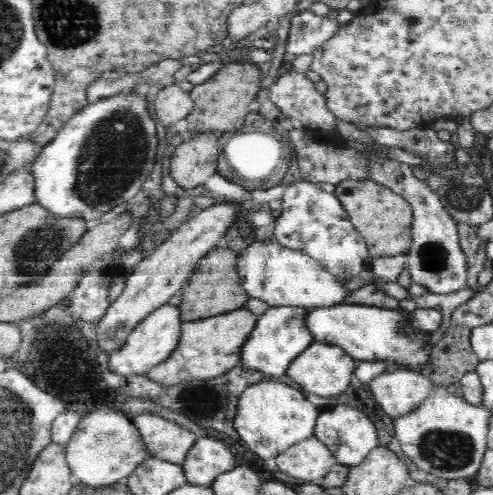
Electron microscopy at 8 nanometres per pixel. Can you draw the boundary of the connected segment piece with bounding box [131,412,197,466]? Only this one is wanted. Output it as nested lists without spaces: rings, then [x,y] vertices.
[[[144,412],[131,421],[151,456],[183,466],[189,448],[197,440],[196,434],[192,434],[186,426],[171,419],[168,414]]]

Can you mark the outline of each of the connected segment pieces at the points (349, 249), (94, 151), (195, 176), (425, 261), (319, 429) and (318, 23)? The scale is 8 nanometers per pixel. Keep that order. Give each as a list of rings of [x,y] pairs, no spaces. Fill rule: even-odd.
[[[300,179],[288,186],[279,207],[282,214],[274,220],[273,239],[280,246],[306,254],[340,281],[349,281],[367,269],[369,248],[333,192],[324,192],[317,183]]]
[[[120,92],[106,98],[100,98],[100,100],[88,104],[82,108],[82,110],[76,112],[76,114],[57,132],[54,140],[51,140],[46,146],[42,147],[32,164],[31,171],[34,177],[34,194],[36,194],[34,202],[39,202],[40,205],[44,206],[44,209],[48,209],[48,212],[52,212],[54,217],[84,218],[87,224],[93,225],[96,221],[100,221],[104,212],[112,211],[112,208],[117,208],[120,204],[128,203],[132,198],[135,198],[150,172],[153,171],[152,167],[156,162],[156,150],[158,150],[156,124],[154,124],[154,120],[150,118],[150,112],[148,108],[146,108],[144,99],[145,98],[142,96],[136,96],[134,92]]]
[[[198,132],[186,136],[184,142],[176,147],[170,160],[172,180],[184,190],[194,189],[214,174],[218,164],[217,132]]]
[[[373,158],[367,173],[368,179],[383,184],[411,205],[412,243],[406,254],[406,260],[412,282],[422,284],[428,289],[428,293],[434,292],[434,294],[448,294],[463,289],[467,285],[468,258],[462,253],[458,224],[444,209],[437,193],[432,192],[432,188],[429,188],[425,181],[414,177],[409,164],[397,160]]]
[[[344,404],[320,410],[315,426],[315,437],[327,445],[338,463],[348,466],[360,464],[373,448],[379,446],[379,434],[372,420],[360,410]]]
[[[311,13],[297,14],[291,18],[285,52],[289,58],[313,53],[330,40],[338,29],[334,19]]]

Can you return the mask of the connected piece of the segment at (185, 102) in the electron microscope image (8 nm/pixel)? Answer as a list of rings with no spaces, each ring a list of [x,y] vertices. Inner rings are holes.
[[[174,84],[159,90],[154,96],[153,103],[156,116],[165,127],[175,125],[178,120],[186,118],[195,105],[189,92]]]

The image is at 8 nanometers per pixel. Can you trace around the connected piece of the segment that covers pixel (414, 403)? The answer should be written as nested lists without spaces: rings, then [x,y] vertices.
[[[395,369],[383,372],[365,384],[372,396],[388,416],[407,415],[424,402],[436,385],[414,369]]]

